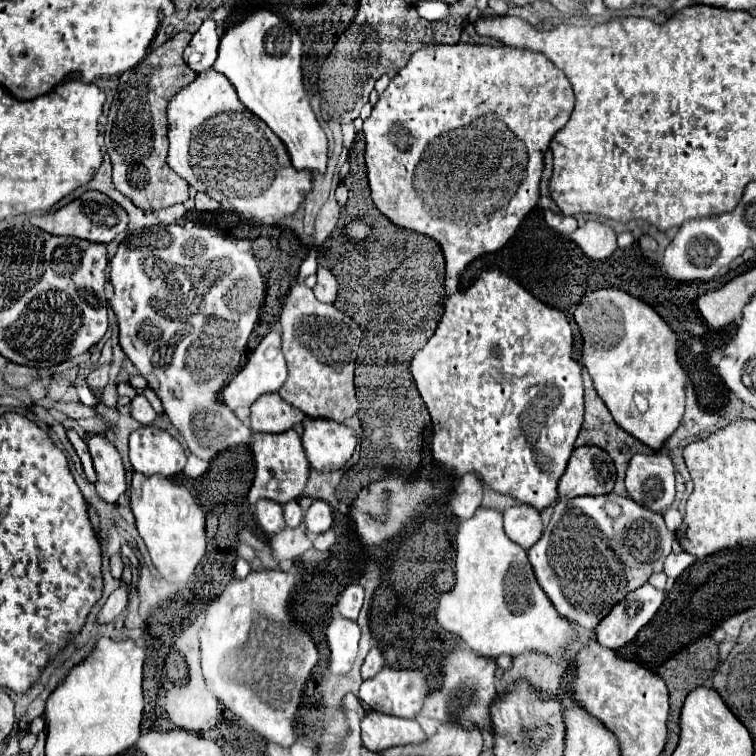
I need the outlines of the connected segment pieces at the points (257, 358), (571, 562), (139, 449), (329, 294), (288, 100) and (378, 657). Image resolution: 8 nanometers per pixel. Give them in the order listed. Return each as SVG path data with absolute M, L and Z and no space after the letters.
M278 326L258 344L258 348L252 352L248 364L226 384L224 392L222 392L222 402L236 410L238 406L252 406L262 394L268 394L268 392L278 392L278 388L284 384L286 380L286 360L284 360L284 354L282 354L282 348L280 348L280 330Z
M610 492L602 496L578 496L572 500L560 498L554 504L554 514L542 538L528 550L528 558L534 566L540 586L552 600L554 608L568 620L578 622L588 630L596 630L600 618L606 618L608 610L612 610L616 602L622 602L628 592L644 586L652 574L664 570L664 560L672 552L674 540L676 534L668 530L662 514L644 510L644 506L632 502L628 496Z
M142 426L130 434L128 440L130 462L136 472L144 476L172 476L184 470L186 450L166 430Z
M318 268L318 284L314 286L314 296L320 302L334 302L336 300L336 292L338 292L338 282L336 276L330 268Z
M250 10L244 20L230 26L220 40L218 58L212 68L224 74L234 84L242 104L280 136L294 168L326 170L326 134L308 104L302 84L302 38L276 10Z
M372 648L372 650L368 652L364 664L362 664L362 678L364 678L364 680L366 680L366 678L372 678L372 676L378 674L384 666L386 666L386 658L384 658L382 650L380 650L380 648Z

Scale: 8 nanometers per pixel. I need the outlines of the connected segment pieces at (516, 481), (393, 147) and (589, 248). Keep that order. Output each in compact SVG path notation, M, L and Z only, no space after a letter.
M484 270L468 290L446 298L442 318L440 318L432 338L410 360L410 372L414 376L420 396L426 402L426 408L428 408L428 412L432 416L432 424L434 424L434 440L432 440L434 460L438 464L442 464L452 478L460 478L466 472L474 470L496 492L508 494L520 502L526 502L538 510L544 510L550 502L554 502L558 498L558 492L556 492L558 480L562 478L562 474L566 470L568 458L574 450L574 442L576 442L576 436L578 436L582 420L584 420L584 390L582 390L582 378L580 378L582 366L572 358L572 352L574 352L574 336L572 336L572 328L570 328L566 316L560 310L552 310L550 306L536 300L532 294L528 294L528 290L524 290L520 286L518 280L506 276L504 272Z
M452 44L452 46L426 46L424 50L418 50L412 54L408 64L398 70L398 74L390 80L388 88L380 94L380 100L372 108L370 118L364 120L364 140L366 140L366 170L368 170L368 182L370 182L370 194L374 200L374 206L398 228L406 228L424 236L432 236L434 242L441 246L445 258L445 270L447 277L460 276L464 268L476 260L482 254L498 252L516 232L516 228L522 224L526 214L538 204L540 200L540 178L544 172L544 152L548 150L554 134L564 128L564 124L570 120L570 114L574 110L574 94L572 86L566 78L566 74L556 68L544 54L520 50L504 44Z
M586 222L570 236L588 258L604 260L608 258L616 246L616 232L602 222Z

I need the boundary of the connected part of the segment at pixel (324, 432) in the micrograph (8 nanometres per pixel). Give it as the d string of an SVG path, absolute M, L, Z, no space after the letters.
M304 418L302 446L314 470L330 472L350 460L356 436L346 424L324 418Z

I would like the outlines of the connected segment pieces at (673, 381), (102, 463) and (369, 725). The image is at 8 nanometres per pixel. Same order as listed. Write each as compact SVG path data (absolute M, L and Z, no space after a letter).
M600 288L586 294L574 318L584 338L584 366L612 418L628 434L652 450L660 450L680 426L686 400L680 366L674 366L672 358L672 328L650 304L618 288Z
M88 434L84 440L88 444L88 450L92 454L94 468L98 474L96 492L104 502L116 504L126 490L126 470L124 470L122 458L116 446L110 444L100 434Z
M368 712L362 720L362 742L372 752L384 752L392 746L418 744L424 740L426 734L416 720L396 718L380 712Z

